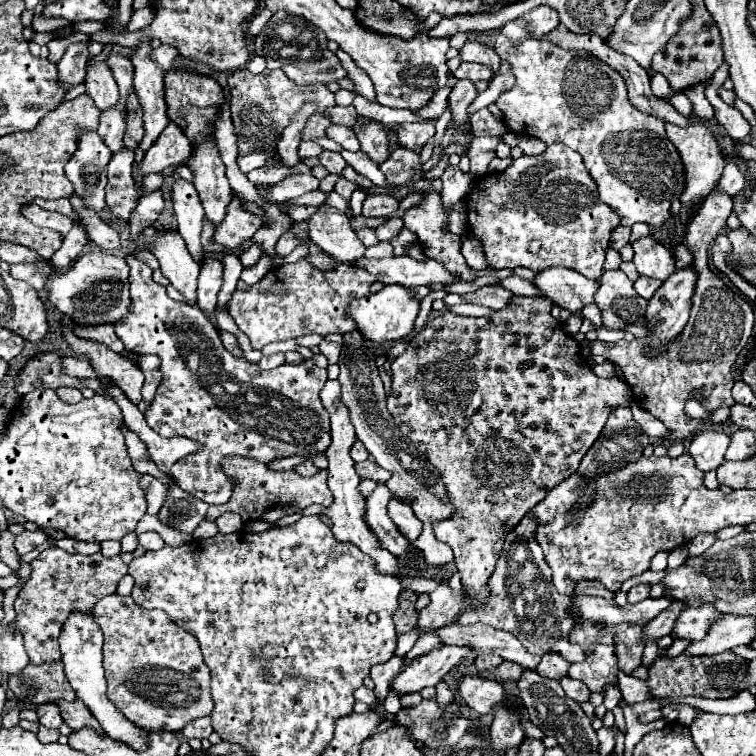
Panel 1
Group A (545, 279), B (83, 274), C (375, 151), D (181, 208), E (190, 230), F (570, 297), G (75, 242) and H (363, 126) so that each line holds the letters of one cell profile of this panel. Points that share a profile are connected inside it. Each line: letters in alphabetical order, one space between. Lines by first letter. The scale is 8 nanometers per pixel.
A F
B
C H
D E
G

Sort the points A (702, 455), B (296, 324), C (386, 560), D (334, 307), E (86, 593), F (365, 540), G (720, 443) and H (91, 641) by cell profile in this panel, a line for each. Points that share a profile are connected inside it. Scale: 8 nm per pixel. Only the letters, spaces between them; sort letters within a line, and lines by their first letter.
A G
B D
C F
E
H

